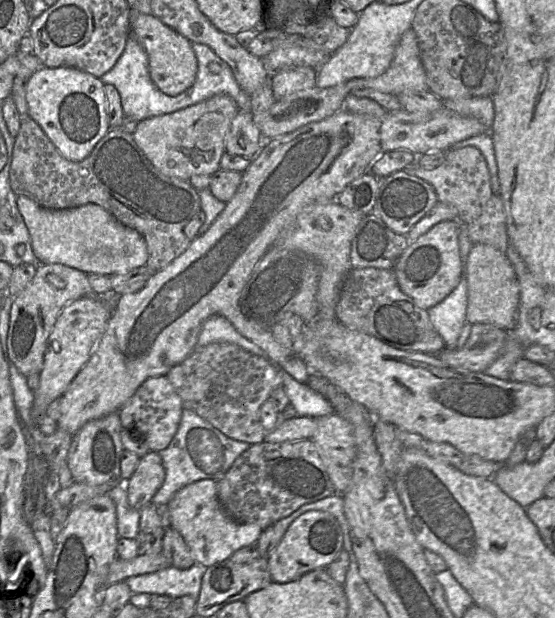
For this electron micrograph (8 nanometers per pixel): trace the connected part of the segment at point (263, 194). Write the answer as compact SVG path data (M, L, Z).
M445 107L435 112L413 113L400 109L386 112L381 118L355 114L343 108L324 120L311 122L291 133L264 141L265 145L258 157L242 173L242 182L236 193L209 229L193 239L180 256L154 273L137 290L121 294L91 357L61 396L61 414L56 421L57 428L75 435L88 421L119 412L145 380L167 375L192 353L198 345L204 322L213 315L226 317L244 337L265 352L266 358L298 382L306 383L312 372L304 361L282 347L271 330L254 326L241 311L241 294L258 263L281 232L302 211L311 205L326 204L337 199L352 181L369 173L374 161L382 154L394 150L409 150L420 156L432 151L447 151L462 140L488 132L476 118L460 115Z

